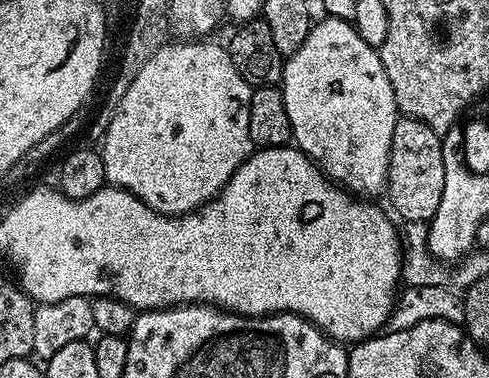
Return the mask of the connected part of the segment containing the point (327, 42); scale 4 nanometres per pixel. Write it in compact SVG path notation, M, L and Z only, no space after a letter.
M324 16L323 21L312 24L309 35L301 47L283 62L281 88L285 99L285 111L289 111L291 136L294 144L302 149L330 180L355 195L384 192L391 140L397 120L395 96L385 75L385 67L379 51L361 35L357 35L354 24L336 17Z

